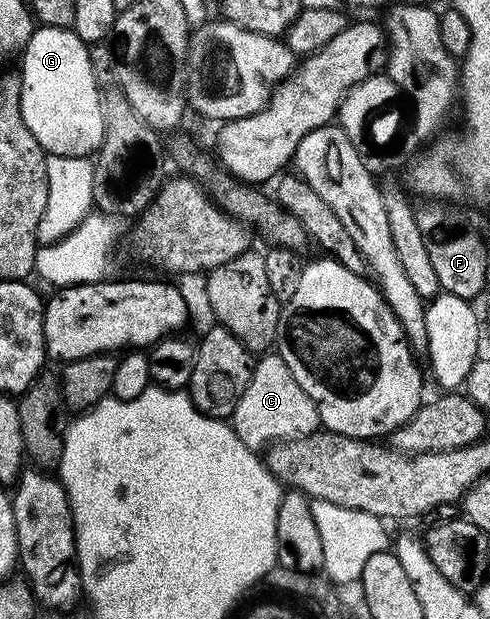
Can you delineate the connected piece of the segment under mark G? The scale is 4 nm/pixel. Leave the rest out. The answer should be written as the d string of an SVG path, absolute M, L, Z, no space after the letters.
M39 26L34 29L26 48L21 53L21 118L29 126L29 134L37 138L44 153L61 156L90 157L98 153L103 145L105 122L99 97L99 83L93 74L91 50L71 28L49 28Z

